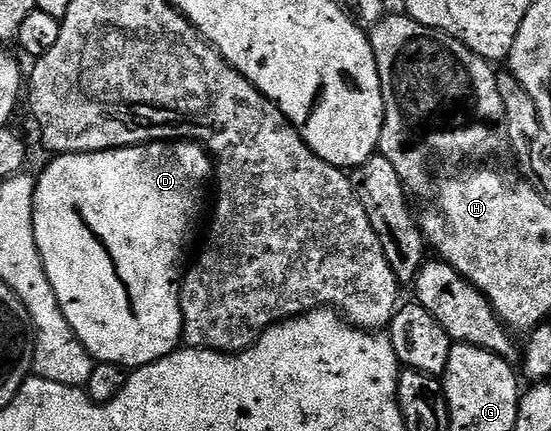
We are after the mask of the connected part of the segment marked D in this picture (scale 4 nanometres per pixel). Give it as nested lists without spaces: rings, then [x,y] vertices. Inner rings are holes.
[[[166,140],[164,142],[146,142],[140,146],[124,146],[118,150],[100,150],[90,154],[58,154],[54,162],[37,178],[37,191],[33,205],[35,220],[35,240],[43,256],[43,268],[47,268],[47,280],[59,296],[59,308],[67,316],[67,324],[79,336],[85,349],[97,362],[110,362],[126,368],[146,366],[163,356],[173,353],[182,345],[181,332],[181,279],[183,265],[181,257],[185,254],[185,245],[201,218],[201,209],[205,206],[205,185],[210,185],[214,177],[213,160],[208,150],[200,142],[188,140]]]

